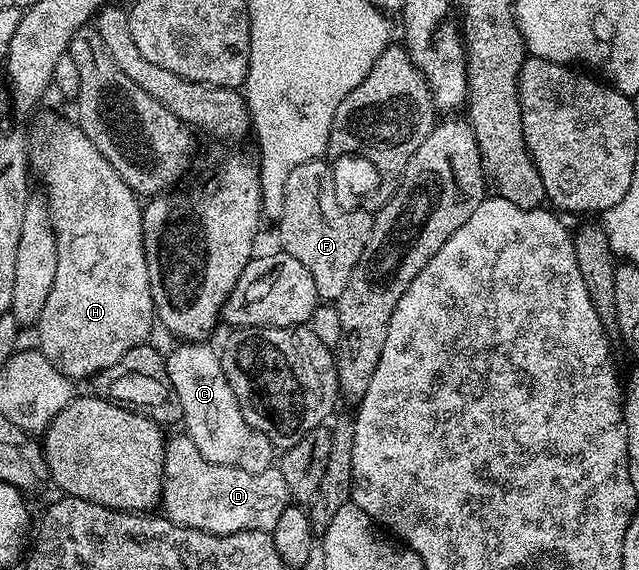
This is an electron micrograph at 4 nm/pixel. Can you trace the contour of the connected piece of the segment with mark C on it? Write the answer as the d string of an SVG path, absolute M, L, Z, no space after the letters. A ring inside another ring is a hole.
M184 342L176 346L180 348L174 349L172 353L169 351L166 356L168 380L178 394L178 402L182 402L183 431L194 442L194 446L198 446L198 454L202 454L206 462L234 466L238 470L247 472L261 472L273 467L274 445L270 442L270 438L266 438L266 434L254 430L254 426L246 422L238 406L238 398L234 398L234 390L230 390L230 382L226 378L224 368L220 365L217 349L207 348L208 346L204 342Z

